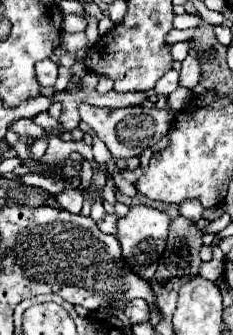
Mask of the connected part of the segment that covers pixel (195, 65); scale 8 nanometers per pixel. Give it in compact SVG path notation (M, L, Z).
M193 53L187 55L187 59L183 61L183 67L179 71L179 87L185 89L193 89L199 83L199 75L201 75L201 67L199 61L195 59Z

